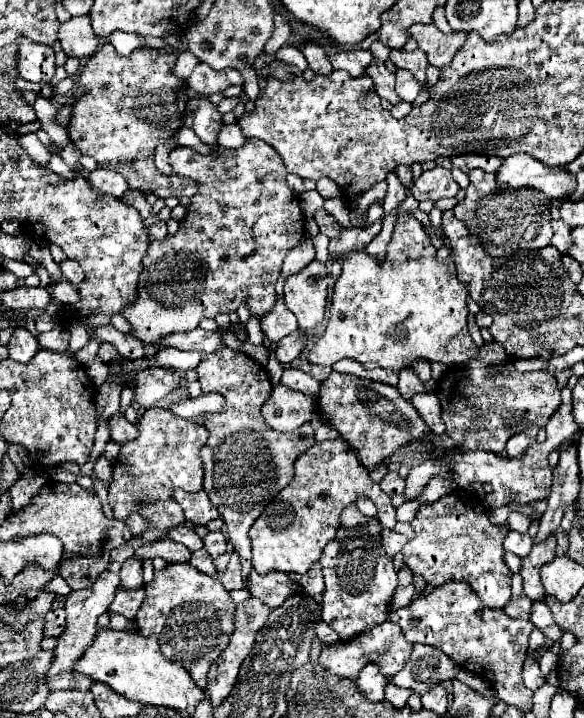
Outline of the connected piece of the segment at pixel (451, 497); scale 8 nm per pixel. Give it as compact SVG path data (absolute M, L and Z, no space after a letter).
M456 489L440 501L422 507L410 525L416 531L416 537L406 543L402 555L412 573L422 575L432 587L438 587L444 581L464 581L494 609L502 609L510 601L512 573L504 563L502 547L510 529L508 523L494 525L488 519L488 511L476 493Z

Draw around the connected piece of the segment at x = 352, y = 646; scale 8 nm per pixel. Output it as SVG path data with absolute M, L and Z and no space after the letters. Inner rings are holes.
M384 621L384 623L376 625L374 629L364 631L360 637L354 637L354 639L350 639L346 643L338 641L338 643L334 643L330 647L322 647L322 653L320 653L318 661L332 675L342 675L342 677L348 677L348 679L358 679L362 667L368 665L368 663L378 665L378 669L386 677L392 677L406 665L406 661L410 659L410 653L412 653L412 643L404 639L400 627L396 623L392 623L392 621Z

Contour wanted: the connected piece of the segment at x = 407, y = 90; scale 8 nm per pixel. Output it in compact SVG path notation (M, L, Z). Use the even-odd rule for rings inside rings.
M406 69L396 71L396 91L398 91L398 97L408 103L412 103L418 97L418 91L420 91L418 81L412 77L410 71Z

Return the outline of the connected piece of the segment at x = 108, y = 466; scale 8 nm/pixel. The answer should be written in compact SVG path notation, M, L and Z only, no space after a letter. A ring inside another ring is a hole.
M100 457L98 463L94 465L94 475L96 475L104 485L110 485L110 481L112 481L112 463L110 463L106 457Z

